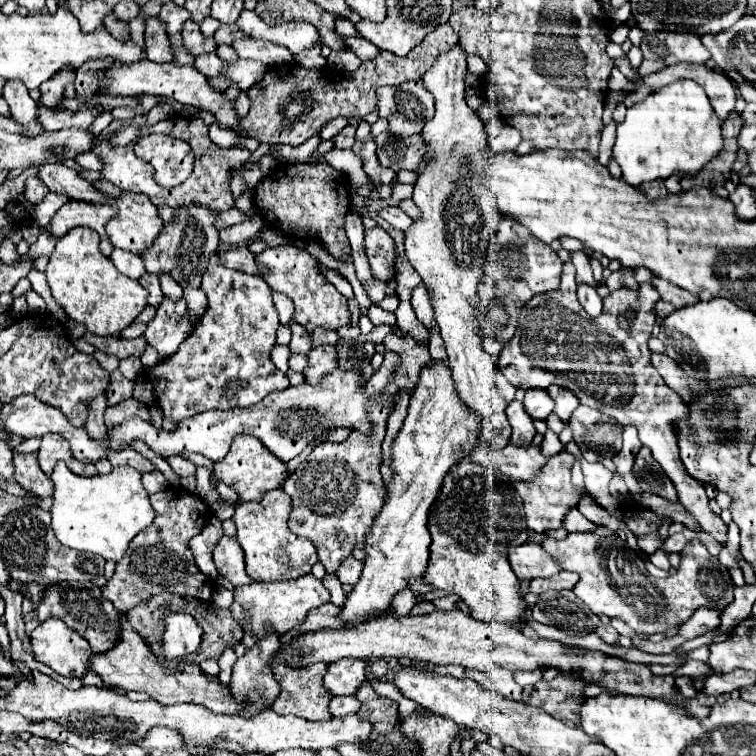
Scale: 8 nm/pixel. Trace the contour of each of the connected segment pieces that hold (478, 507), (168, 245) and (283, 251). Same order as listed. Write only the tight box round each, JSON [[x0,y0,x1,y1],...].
[[422,459,528,625],[140,205,220,285],[256,245,350,331]]

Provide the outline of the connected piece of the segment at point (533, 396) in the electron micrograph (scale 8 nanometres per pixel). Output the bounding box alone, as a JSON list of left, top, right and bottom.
[524,389,554,421]

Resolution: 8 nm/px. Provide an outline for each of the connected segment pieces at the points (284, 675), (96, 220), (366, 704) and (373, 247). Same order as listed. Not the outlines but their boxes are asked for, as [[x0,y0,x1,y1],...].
[[272,663,332,721],[48,199,116,255],[356,683,398,743],[364,227,398,281]]

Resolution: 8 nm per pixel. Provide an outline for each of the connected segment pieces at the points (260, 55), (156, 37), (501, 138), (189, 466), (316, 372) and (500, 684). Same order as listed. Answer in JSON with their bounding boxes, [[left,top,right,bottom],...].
[[232,37,294,67],[145,17,173,63],[490,125,522,151],[168,455,196,477],[304,345,338,385],[478,669,522,701]]

